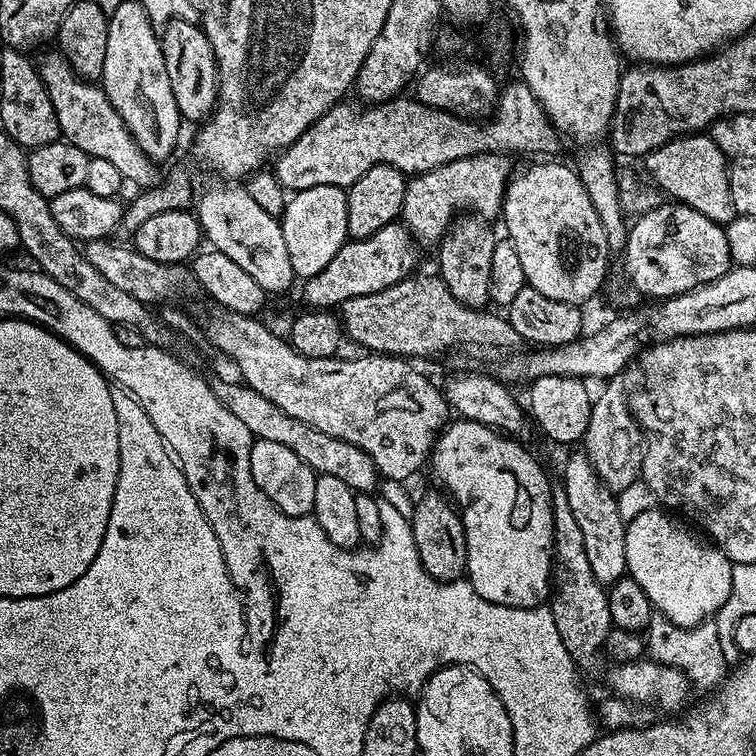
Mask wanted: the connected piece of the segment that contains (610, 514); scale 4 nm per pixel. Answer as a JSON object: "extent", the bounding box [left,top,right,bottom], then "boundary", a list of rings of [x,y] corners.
{"extent":[562,450,626,585],"boundary":[[[576,450],[564,464],[564,484],[562,490],[566,494],[566,502],[570,502],[570,510],[578,527],[582,530],[586,558],[590,561],[590,571],[602,585],[613,584],[626,575],[626,521],[618,514],[618,502],[613,492],[598,478],[594,466],[588,461],[583,451]]]}

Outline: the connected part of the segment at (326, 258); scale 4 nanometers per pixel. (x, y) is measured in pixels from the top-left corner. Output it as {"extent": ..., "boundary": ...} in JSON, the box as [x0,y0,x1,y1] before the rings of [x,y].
{"extent":[280,186,348,280],"boundary":[[[314,186],[293,193],[285,203],[280,217],[283,237],[290,253],[291,268],[299,279],[305,280],[318,274],[348,240],[348,193],[338,186]]]}

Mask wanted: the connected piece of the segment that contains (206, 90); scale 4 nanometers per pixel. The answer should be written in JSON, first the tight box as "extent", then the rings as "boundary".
{"extent":[160,20,220,122],"boundary":[[[169,20],[163,25],[160,45],[166,58],[166,74],[170,74],[170,86],[174,90],[174,102],[181,117],[185,121],[203,122],[212,115],[216,106],[216,87],[220,79],[207,31],[198,25],[190,20]]]}

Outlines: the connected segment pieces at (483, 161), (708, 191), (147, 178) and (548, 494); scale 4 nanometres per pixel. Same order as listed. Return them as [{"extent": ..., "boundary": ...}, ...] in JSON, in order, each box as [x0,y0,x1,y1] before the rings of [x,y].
[{"extent":[402,152,514,245],"boundary":[[[483,152],[413,175],[406,186],[402,220],[417,245],[439,245],[457,214],[469,212],[481,218],[499,217],[504,207],[504,192],[514,172],[508,160],[511,159],[499,152]]]},{"extent":[646,135,736,226],"boundary":[[[711,135],[678,136],[648,153],[646,163],[651,183],[655,184],[665,197],[698,210],[698,214],[706,214],[706,218],[721,226],[726,226],[736,219],[728,177],[730,161],[722,154],[722,150],[718,150],[718,146],[714,146]]]},{"extent":[38,50,157,190],"boundary":[[[52,50],[44,61],[39,61],[38,71],[46,86],[46,94],[50,94],[50,106],[54,106],[54,114],[58,114],[63,139],[78,146],[78,150],[90,158],[107,158],[115,168],[122,170],[129,185],[137,184],[137,189],[147,190],[157,183],[157,165],[136,145],[130,130],[122,122],[118,110],[114,110],[110,98],[106,98],[99,83],[80,79],[66,58],[56,50]]]},{"extent":[430,418,552,608],"boundary":[[[456,418],[436,437],[430,468],[454,501],[466,534],[466,578],[486,602],[511,608],[538,608],[549,599],[552,579],[552,493],[540,464],[515,439],[473,420]]]}]

